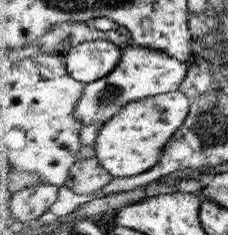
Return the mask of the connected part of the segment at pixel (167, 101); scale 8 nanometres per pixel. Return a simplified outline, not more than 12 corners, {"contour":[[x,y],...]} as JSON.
{"contour":[[181,89],[130,103],[94,148],[114,178],[162,161],[190,117]]}

